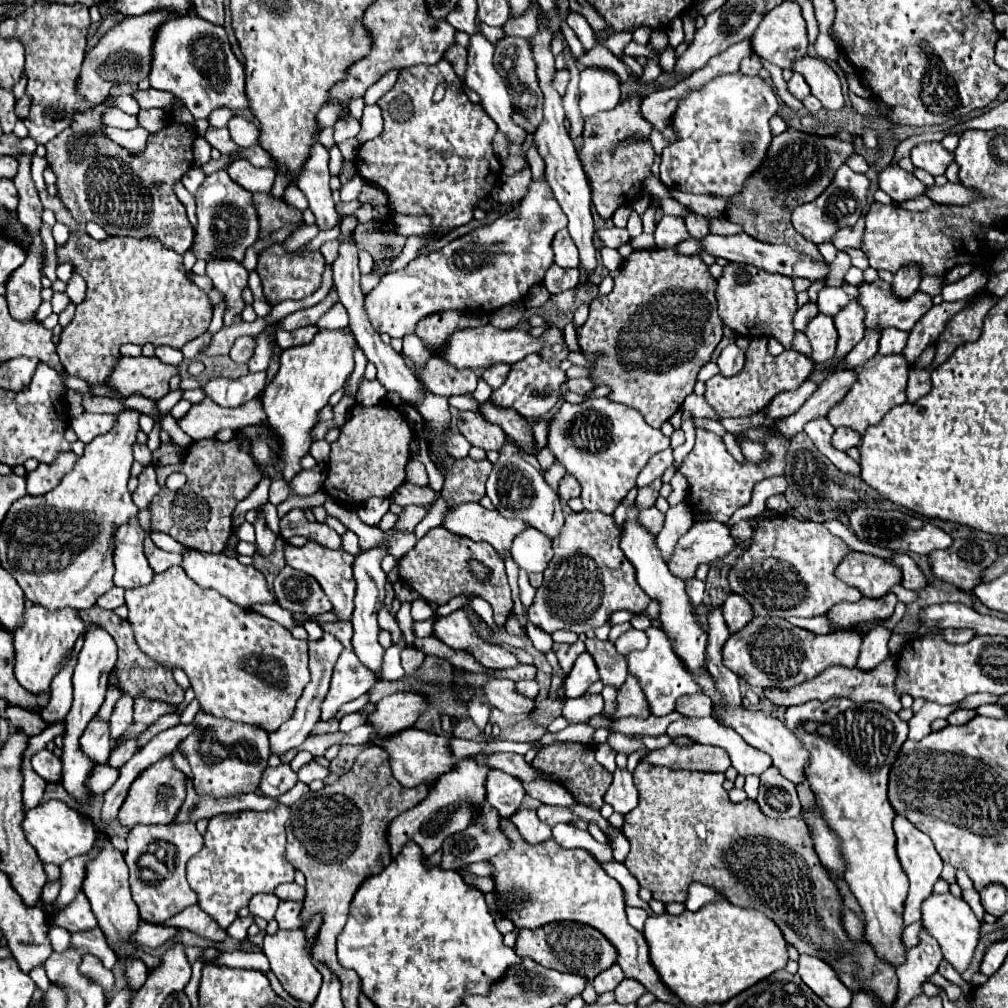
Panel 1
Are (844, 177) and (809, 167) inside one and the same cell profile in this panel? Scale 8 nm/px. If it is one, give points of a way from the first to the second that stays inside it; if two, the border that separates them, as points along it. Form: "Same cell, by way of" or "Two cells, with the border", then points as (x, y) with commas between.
Two cells, with the border (817, 245), (801, 236), (795, 230), (791, 222), (793, 210), (797, 206), (802, 206), (816, 200), (833, 181), (835, 172), (843, 164), (847, 163)

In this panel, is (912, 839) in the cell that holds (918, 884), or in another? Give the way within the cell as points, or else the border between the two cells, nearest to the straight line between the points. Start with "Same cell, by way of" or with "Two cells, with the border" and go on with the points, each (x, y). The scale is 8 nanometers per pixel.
Same cell, by way of (920, 863)

